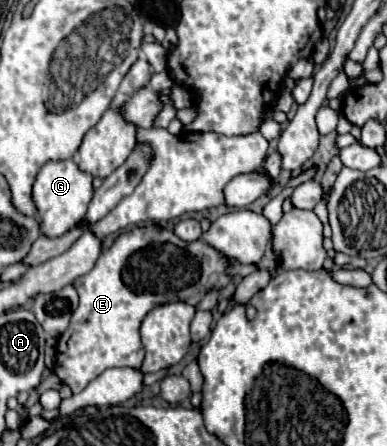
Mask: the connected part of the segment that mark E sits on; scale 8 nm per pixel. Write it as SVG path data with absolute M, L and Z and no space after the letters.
M156 225L134 227L116 237L114 245L106 249L96 261L94 269L74 281L74 287L80 295L80 305L72 315L68 331L60 337L56 349L56 365L54 373L60 377L64 385L72 389L72 393L80 393L92 379L96 379L102 371L112 367L132 367L138 369L144 359L144 347L140 343L140 323L146 313L158 305L174 303L174 301L192 301L198 293L206 293L208 289L224 287L232 277L226 273L230 261L218 253L212 245L204 241L184 243L168 229L160 229Z

